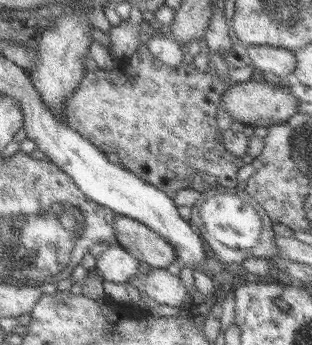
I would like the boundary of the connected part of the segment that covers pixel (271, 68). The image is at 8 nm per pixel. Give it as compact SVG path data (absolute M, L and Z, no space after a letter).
M271 46L242 47L247 53L249 64L257 70L272 72L283 78L288 76L296 67L296 60L292 51Z

